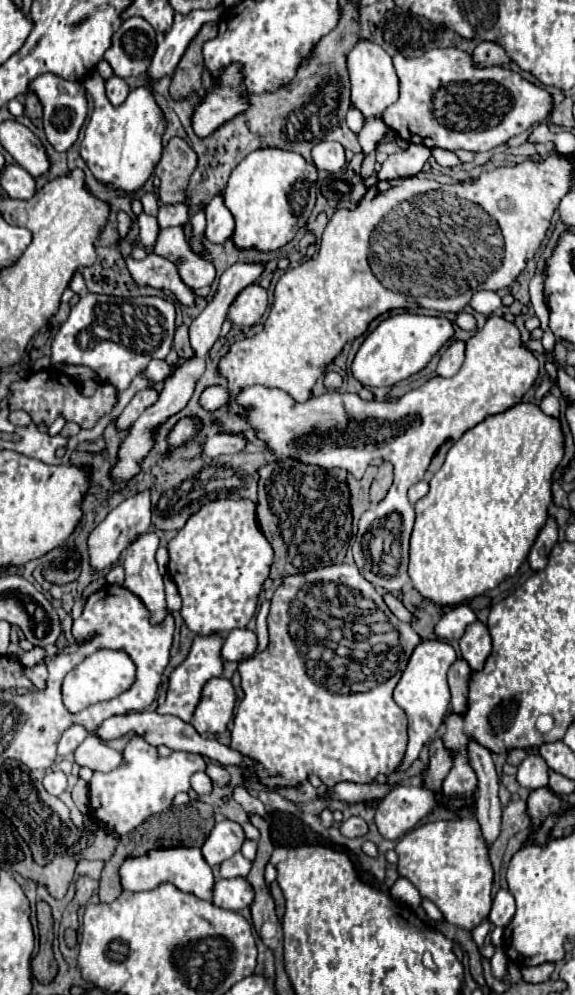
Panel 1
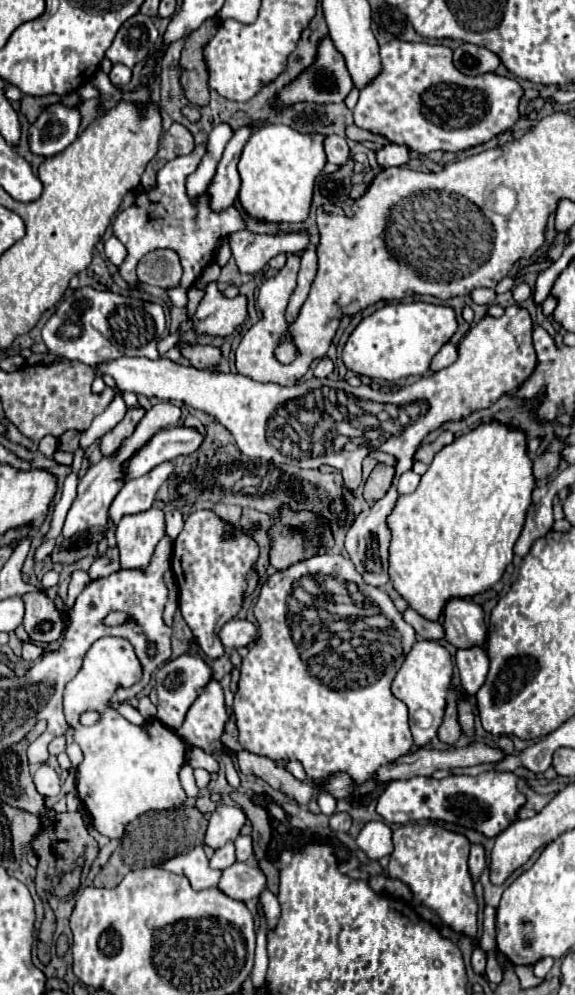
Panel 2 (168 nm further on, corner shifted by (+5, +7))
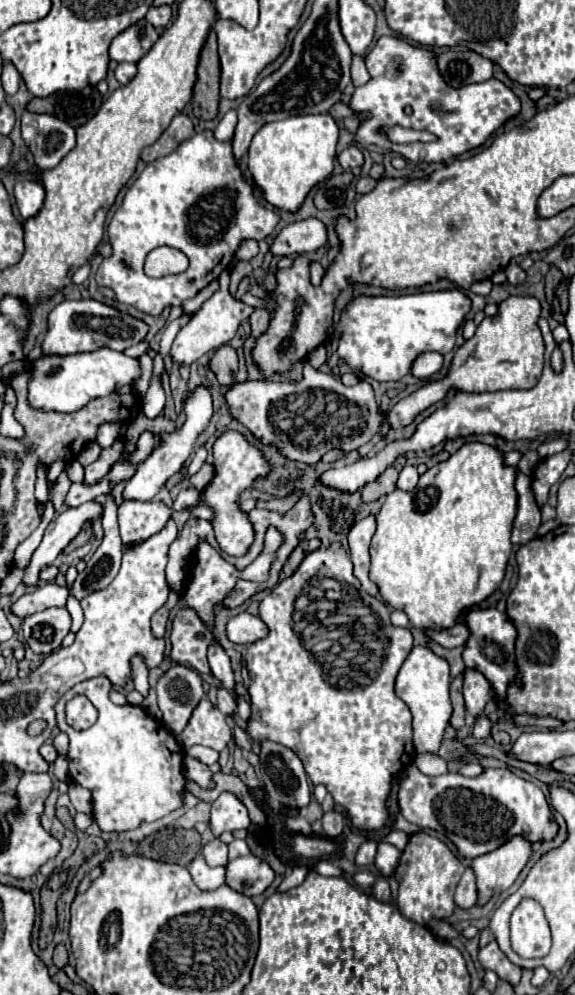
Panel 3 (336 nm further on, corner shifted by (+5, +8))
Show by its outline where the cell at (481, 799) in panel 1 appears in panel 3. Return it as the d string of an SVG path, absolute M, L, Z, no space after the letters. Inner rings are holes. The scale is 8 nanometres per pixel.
M467 867L457 885L457 891L455 891L455 903L457 903L457 907L469 909L475 905L477 897L479 897L479 893L475 889L475 873L471 873L471 867Z

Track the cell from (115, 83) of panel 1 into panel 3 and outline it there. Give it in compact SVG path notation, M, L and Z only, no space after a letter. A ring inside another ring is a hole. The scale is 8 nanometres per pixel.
M119 63L117 69L115 69L115 79L121 85L125 85L135 77L135 73L137 73L137 65L135 63Z

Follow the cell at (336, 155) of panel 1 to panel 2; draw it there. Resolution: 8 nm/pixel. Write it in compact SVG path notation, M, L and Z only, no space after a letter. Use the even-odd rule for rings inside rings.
M327 136L325 154L327 154L327 160L329 160L331 164L343 166L343 164L349 160L347 140L345 140L345 138L339 138L339 136Z

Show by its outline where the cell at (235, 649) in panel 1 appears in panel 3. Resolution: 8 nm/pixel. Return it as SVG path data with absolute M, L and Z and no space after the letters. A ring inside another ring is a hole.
M245 611L231 617L227 623L227 637L233 643L249 645L249 643L255 643L255 641L267 637L267 633L269 633L267 625L259 617L249 615Z

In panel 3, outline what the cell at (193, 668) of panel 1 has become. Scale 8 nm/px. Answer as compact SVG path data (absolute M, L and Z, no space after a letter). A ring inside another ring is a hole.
M173 665L159 677L155 689L165 727L173 735L179 735L185 729L191 711L205 695L201 675L191 667Z

